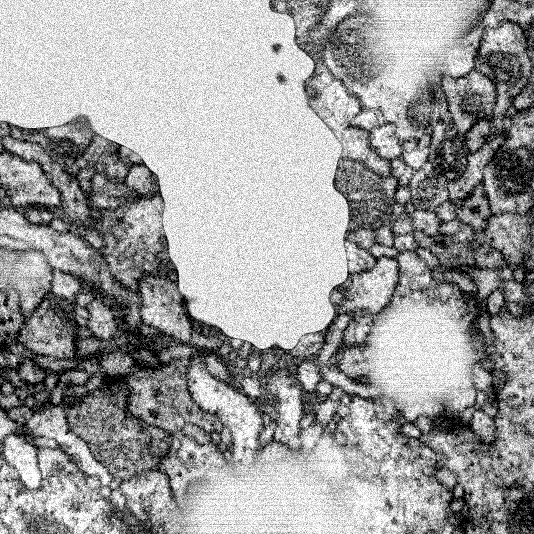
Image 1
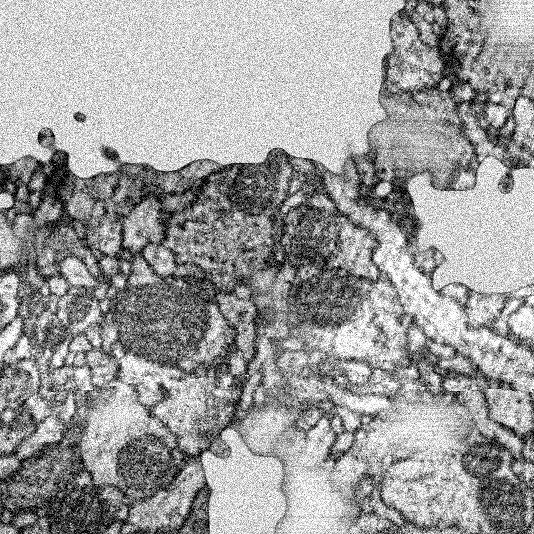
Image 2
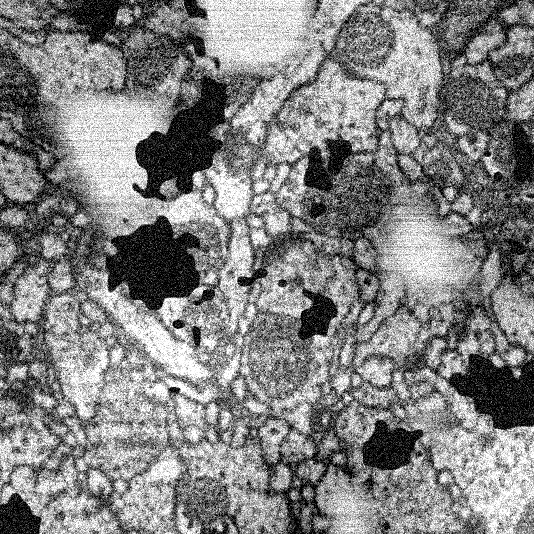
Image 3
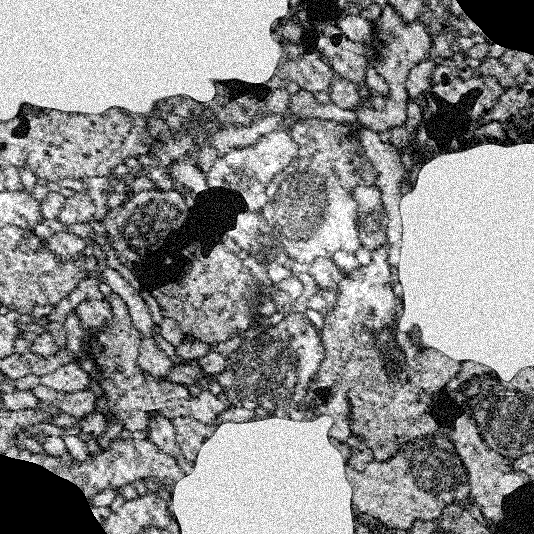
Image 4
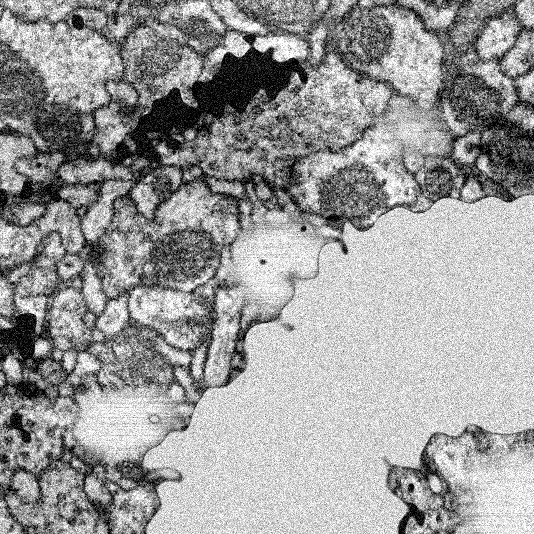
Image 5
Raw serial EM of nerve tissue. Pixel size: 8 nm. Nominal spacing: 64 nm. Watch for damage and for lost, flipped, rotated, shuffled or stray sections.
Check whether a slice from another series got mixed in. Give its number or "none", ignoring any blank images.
none

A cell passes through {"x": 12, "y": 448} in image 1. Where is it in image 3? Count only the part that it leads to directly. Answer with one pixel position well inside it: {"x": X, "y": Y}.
{"x": 23, "y": 479}

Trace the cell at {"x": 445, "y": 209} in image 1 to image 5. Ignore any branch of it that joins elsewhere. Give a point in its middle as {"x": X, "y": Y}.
{"x": 473, "y": 190}

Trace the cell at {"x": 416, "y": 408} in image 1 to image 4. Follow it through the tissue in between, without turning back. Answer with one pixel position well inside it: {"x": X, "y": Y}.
{"x": 42, "y": 345}

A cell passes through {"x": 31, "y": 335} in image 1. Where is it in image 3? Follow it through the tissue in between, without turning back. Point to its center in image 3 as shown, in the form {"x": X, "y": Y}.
{"x": 81, "y": 357}

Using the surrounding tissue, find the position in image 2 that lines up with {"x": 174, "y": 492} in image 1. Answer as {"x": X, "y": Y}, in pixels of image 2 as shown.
{"x": 386, "y": 67}

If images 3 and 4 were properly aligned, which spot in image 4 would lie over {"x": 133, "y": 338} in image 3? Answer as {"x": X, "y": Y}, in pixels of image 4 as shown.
{"x": 253, "y": 117}

